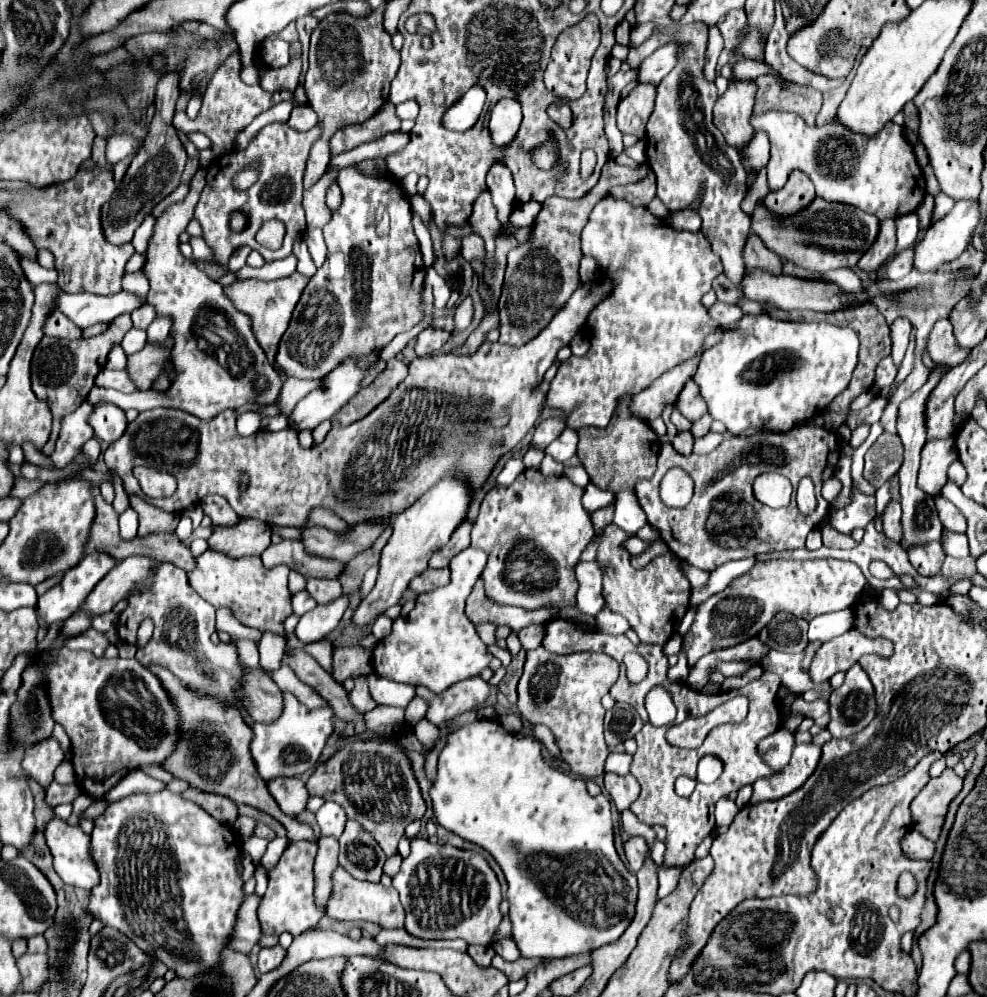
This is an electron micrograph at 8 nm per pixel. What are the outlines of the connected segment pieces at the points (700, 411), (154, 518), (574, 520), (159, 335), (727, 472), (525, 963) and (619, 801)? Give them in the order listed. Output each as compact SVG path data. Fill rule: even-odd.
M692 379L686 381L686 385L680 391L674 407L690 421L696 421L706 413L706 407L704 407L704 403L700 399L700 393L696 391L696 383L692 383Z
M130 495L130 507L140 517L140 527L138 527L140 537L154 533L154 531L174 531L176 525L178 525L176 515L160 511L158 507L152 507L144 499L140 499L138 495ZM170 519L172 519L172 525L170 525Z
M526 469L512 485L496 485L486 493L478 517L472 523L472 547L488 553L482 579L486 595L492 601L528 611L544 607L544 603L560 603L584 627L594 625L592 617L580 617L576 611L578 581L574 567L594 537L590 513L580 503L582 493L584 489L568 477L544 477L538 469Z
M156 317L148 327L148 341L150 343L164 343L170 335L170 319L168 317Z
M800 425L794 427L788 435L780 433L756 433L750 437L730 437L724 439L712 453L708 455L680 455L672 445L661 445L658 457L658 469L652 479L636 483L636 497L640 507L644 509L648 523L658 529L664 543L670 551L704 571L712 571L732 559L746 559L760 553L784 551L784 549L800 549L804 547L806 535L828 515L828 503L820 495L820 487L824 483L826 471L834 471L840 457L840 441L832 431L824 431L824 427ZM670 467L682 467L694 479L694 495L692 501L684 509L670 509L658 497L658 485ZM762 473L780 473L788 477L798 487L798 481L804 475L816 483L816 509L808 515L802 515L796 507L796 501L788 507L770 509L760 503L752 493L752 483Z
M498 955L492 959L492 967L496 967L496 969L502 971L502 973L506 973L510 981L522 979L524 973L530 971L530 967L534 967L536 963L540 963L540 961L538 961L538 959L516 959L516 961L508 963L508 961L504 961L504 959L498 957Z
M606 773L604 775L604 787L610 793L612 801L616 803L616 809L622 813L626 811L634 801L640 791L640 785L632 775L616 775L616 773Z

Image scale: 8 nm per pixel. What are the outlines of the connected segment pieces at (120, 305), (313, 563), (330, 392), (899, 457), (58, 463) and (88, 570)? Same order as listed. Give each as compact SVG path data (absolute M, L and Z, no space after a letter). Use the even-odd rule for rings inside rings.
M120 291L114 295L92 295L92 293L62 293L58 295L58 309L78 327L86 329L96 323L110 323L122 313L132 313L134 309L142 307L146 299Z
M282 541L278 545L270 545L264 555L260 555L264 567L288 565L294 571L300 571L306 577L324 577L324 579L338 579L346 573L346 565L334 559L312 555L304 549L300 541Z
M344 361L340 367L336 367L326 379L324 379L324 383L318 387L318 389L314 389L314 391L310 391L304 399L300 399L298 401L298 405L294 407L294 411L288 415L288 421L290 421L290 427L292 429L296 429L296 431L304 431L304 429L314 429L316 425L320 425L322 421L326 421L326 419L332 419L358 391L360 391L360 381L362 381L362 377L368 373L370 369L360 369L358 365L356 365L356 361Z
M882 433L864 457L864 479L868 479L878 489L898 473L902 461L904 461L904 447L898 435ZM866 467L874 469L868 469L866 473Z
M82 401L76 411L64 415L56 447L48 455L54 469L64 469L66 465L70 465L80 453L82 445L94 437L94 431L88 427L88 421L86 421L90 413L92 413L92 403Z
M90 553L84 557L84 561L80 563L80 567L74 567L72 571L68 571L64 577L62 577L62 583L54 585L50 591L46 591L42 597L38 597L38 615L48 623L60 623L60 621L66 621L68 617L72 617L74 613L78 613L82 609L82 603L86 601L86 597L90 595L90 591L98 585L100 579L104 579L104 575L116 567L116 559L108 553Z

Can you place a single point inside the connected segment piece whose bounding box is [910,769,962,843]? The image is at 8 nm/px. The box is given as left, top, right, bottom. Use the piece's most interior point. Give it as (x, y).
(929, 809)

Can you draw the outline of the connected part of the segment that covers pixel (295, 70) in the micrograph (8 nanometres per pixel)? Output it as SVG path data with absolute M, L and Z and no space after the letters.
M298 55L290 57L290 63L282 69L262 68L260 69L260 87L264 91L294 91L298 87L298 77L300 77L302 61Z

